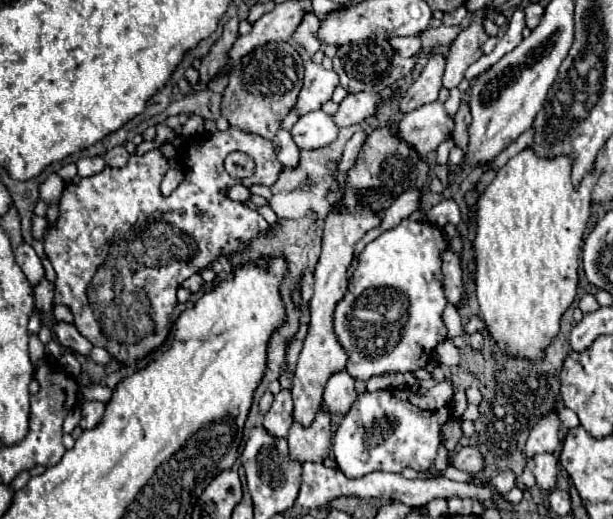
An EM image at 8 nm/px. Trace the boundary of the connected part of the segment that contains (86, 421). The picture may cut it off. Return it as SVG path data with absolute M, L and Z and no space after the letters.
M87 400L81 406L81 422L79 422L79 426L83 430L91 430L103 420L103 414L105 414L105 404L103 402Z

